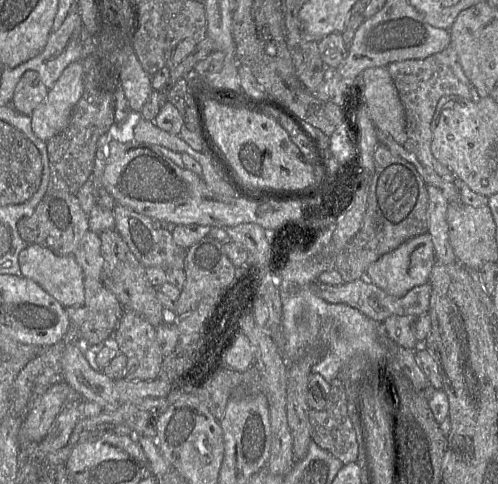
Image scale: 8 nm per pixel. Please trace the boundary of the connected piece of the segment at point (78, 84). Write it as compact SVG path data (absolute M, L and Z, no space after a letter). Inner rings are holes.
M81 61L68 65L49 89L44 102L31 114L32 130L41 140L50 138L66 129L72 110L84 92L84 71Z

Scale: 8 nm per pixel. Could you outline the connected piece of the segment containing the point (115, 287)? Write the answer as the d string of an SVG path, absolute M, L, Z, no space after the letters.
M116 229L105 230L99 234L101 239L101 254L104 259L101 281L104 286L118 299L124 310L138 313L155 328L162 321L163 306L156 297L156 287L147 279L144 267L130 251Z

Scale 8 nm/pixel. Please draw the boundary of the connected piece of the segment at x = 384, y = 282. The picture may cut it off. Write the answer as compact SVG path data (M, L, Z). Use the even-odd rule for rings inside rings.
M429 233L402 243L395 250L381 256L365 271L364 278L387 294L402 297L416 286L429 283L431 270L436 263L434 245Z

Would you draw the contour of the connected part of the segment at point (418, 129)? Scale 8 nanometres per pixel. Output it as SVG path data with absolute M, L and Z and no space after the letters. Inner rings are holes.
M452 43L441 52L428 56L425 59L395 61L386 67L394 81L399 98L405 109L407 140L403 146L406 150L415 154L424 166L432 169L444 180L454 182L455 174L441 164L431 151L431 123L436 106L439 99L446 95L460 96L472 102L478 102L481 97L464 74Z

